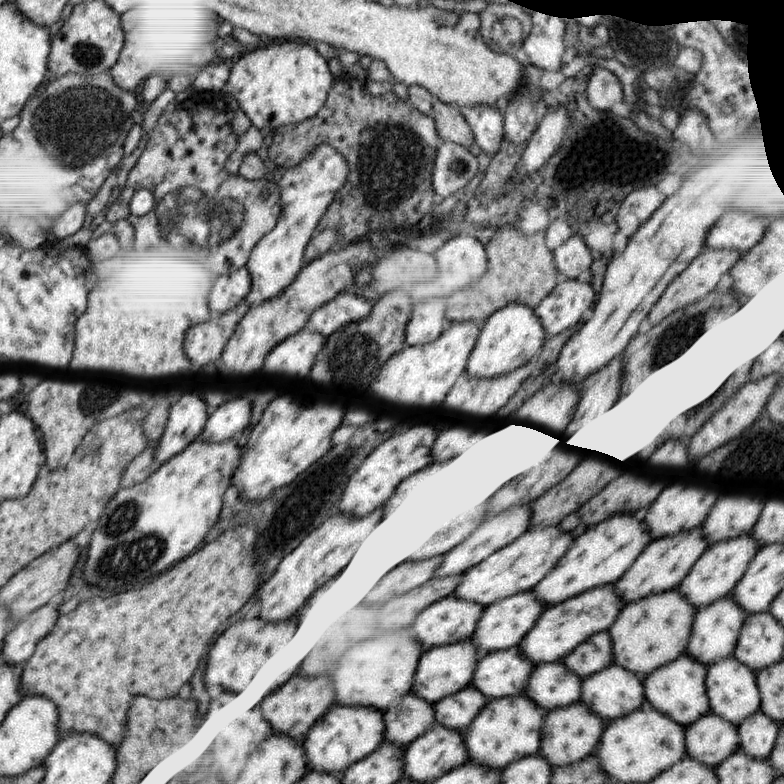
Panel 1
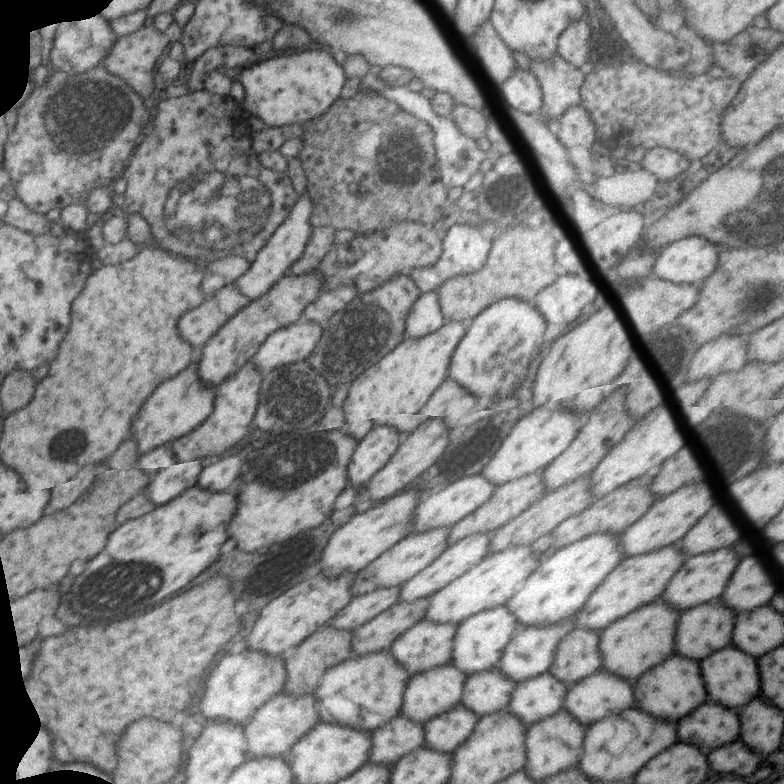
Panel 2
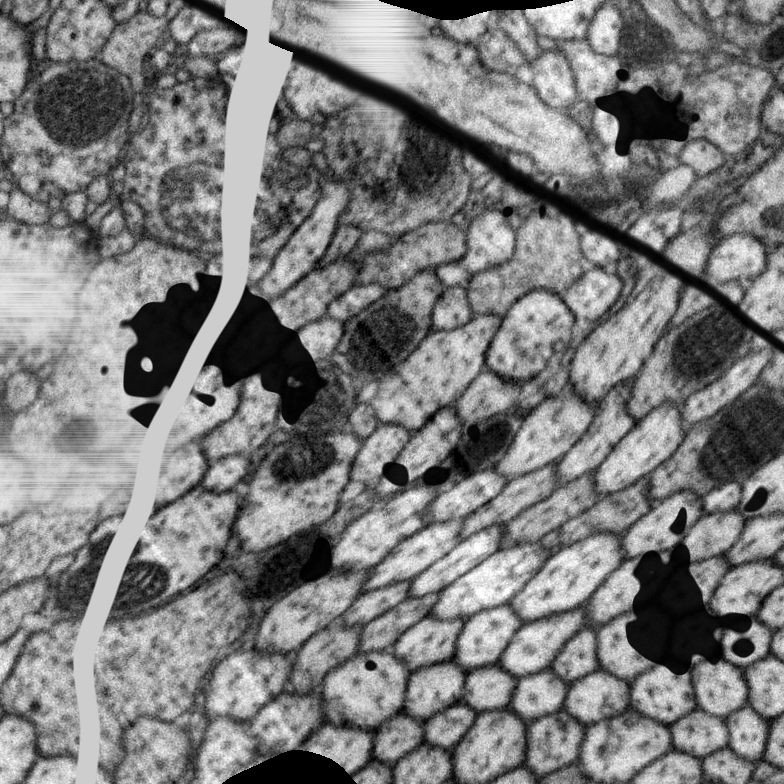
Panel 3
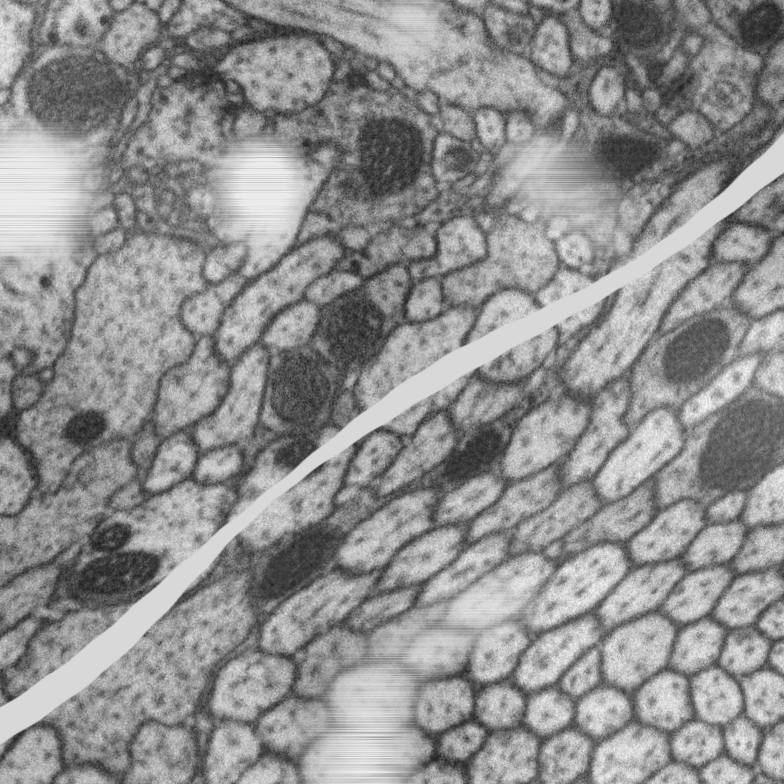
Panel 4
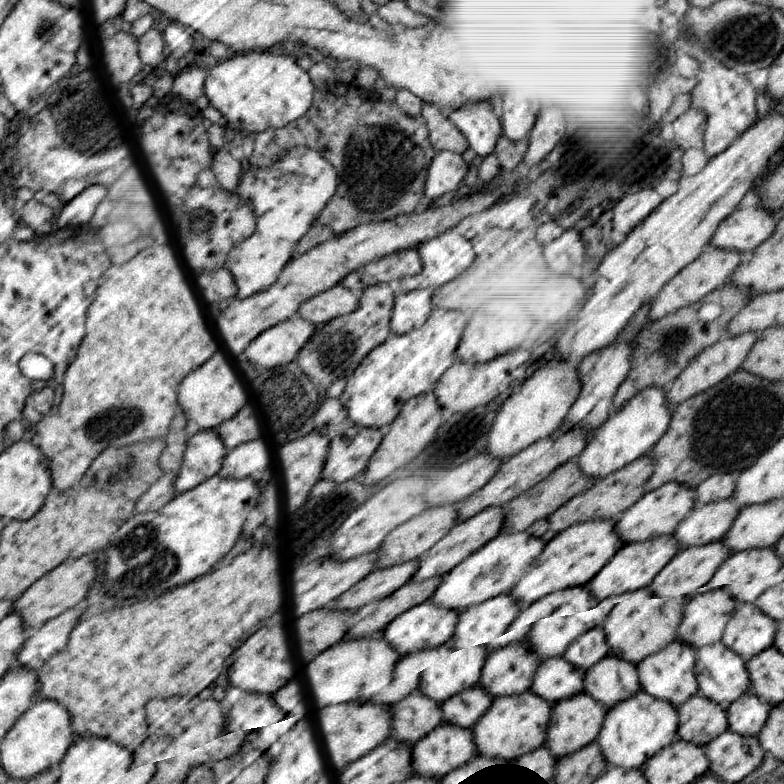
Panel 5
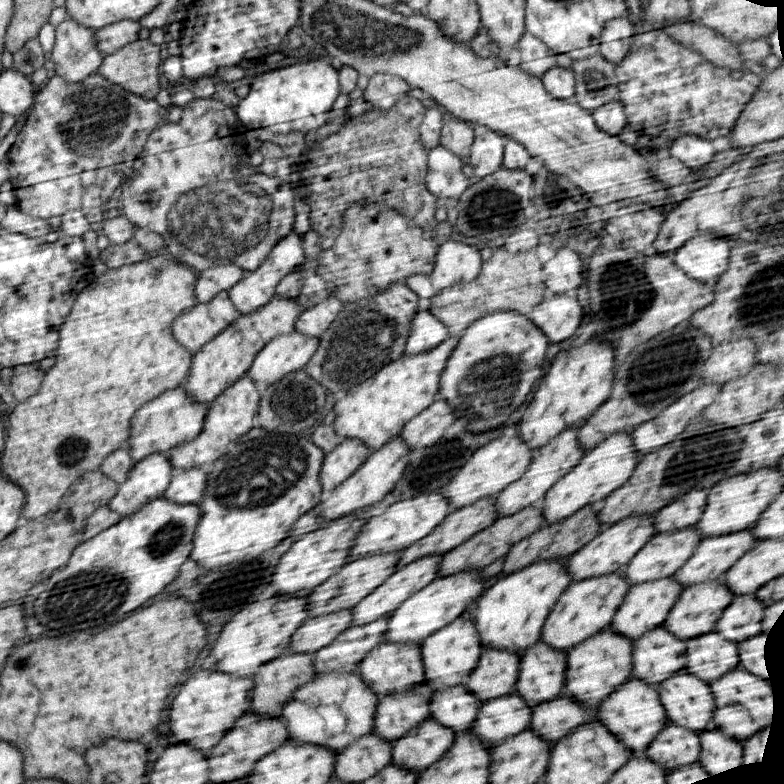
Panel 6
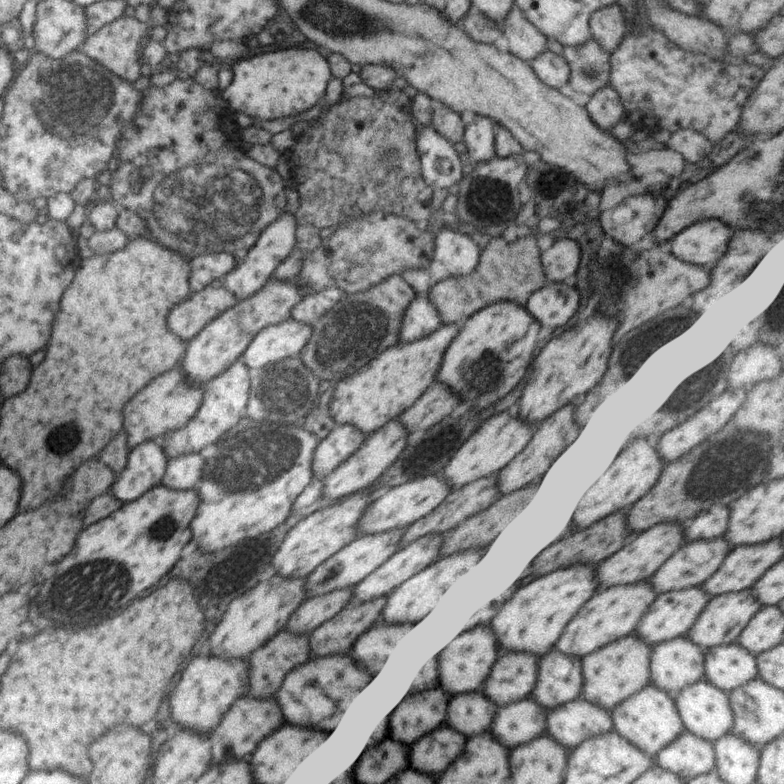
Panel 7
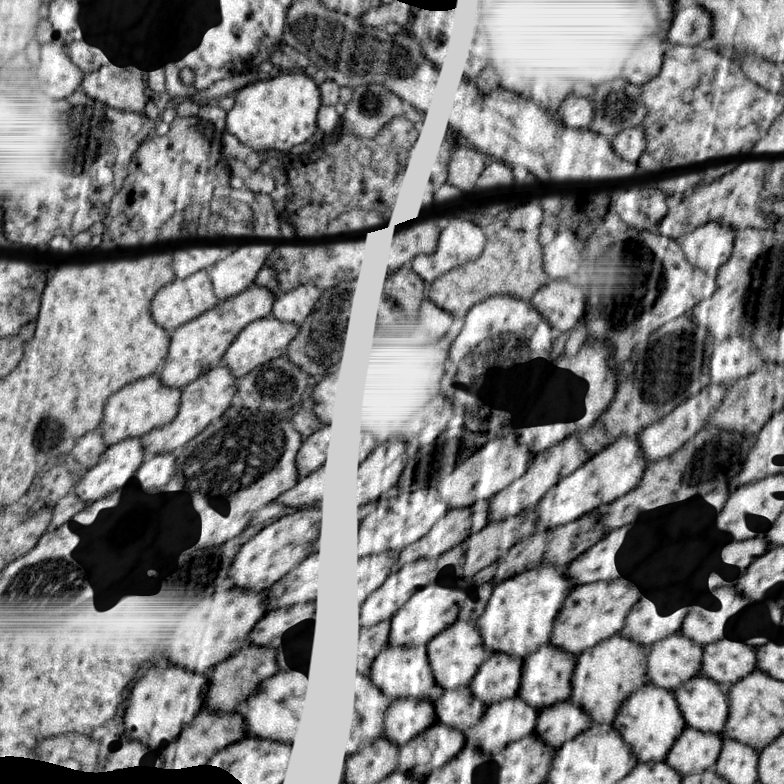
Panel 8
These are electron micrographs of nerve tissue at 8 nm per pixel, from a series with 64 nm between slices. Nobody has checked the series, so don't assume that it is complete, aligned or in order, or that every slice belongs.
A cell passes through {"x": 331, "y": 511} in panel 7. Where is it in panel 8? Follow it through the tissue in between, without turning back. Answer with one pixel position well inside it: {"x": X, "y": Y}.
{"x": 273, "y": 552}

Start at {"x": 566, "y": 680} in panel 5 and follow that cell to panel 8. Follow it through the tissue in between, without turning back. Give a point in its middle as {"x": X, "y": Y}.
{"x": 503, "y": 723}

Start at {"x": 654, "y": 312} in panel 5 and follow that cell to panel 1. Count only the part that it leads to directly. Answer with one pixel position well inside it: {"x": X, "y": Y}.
{"x": 703, "y": 276}

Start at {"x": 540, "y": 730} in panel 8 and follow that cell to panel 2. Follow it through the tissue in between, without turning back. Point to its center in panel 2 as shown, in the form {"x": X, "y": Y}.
{"x": 592, "y": 700}

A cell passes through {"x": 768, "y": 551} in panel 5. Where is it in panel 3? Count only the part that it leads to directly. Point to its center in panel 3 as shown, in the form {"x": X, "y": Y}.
{"x": 742, "y": 589}

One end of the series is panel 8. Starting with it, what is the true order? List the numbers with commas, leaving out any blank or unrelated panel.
8, 6, 7, 2, 3, 4, 1, 5

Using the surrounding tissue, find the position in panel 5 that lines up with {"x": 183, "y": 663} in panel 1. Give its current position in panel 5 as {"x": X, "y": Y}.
{"x": 197, "y": 672}

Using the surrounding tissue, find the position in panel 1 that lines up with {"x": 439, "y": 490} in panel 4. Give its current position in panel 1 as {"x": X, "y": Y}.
{"x": 427, "y": 434}

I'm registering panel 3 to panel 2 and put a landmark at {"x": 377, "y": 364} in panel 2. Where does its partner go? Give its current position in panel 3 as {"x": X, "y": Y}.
{"x": 400, "y": 363}

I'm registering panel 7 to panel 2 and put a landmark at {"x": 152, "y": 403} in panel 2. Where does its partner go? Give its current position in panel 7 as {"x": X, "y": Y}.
{"x": 149, "y": 395}

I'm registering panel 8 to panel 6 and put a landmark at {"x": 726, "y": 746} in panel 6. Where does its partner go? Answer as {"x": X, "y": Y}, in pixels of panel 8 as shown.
{"x": 746, "y": 747}

